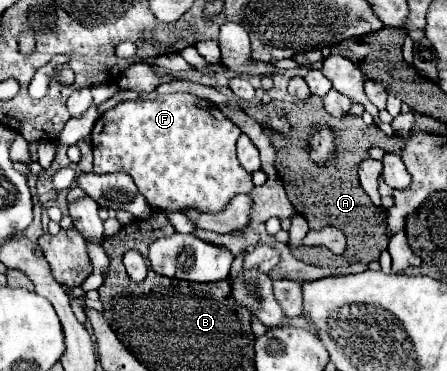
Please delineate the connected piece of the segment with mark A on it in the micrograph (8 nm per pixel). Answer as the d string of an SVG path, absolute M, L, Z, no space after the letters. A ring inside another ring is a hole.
M310 96L306 102L290 102L290 100L272 100L270 104L258 104L244 108L251 117L269 128L270 116L286 116L290 122L290 134L270 132L272 144L276 146L278 158L278 174L286 186L286 194L294 206L294 210L304 216L310 224L310 230L322 230L324 226L336 226L346 236L346 250L342 256L336 256L328 250L328 254L294 254L298 260L316 266L344 266L350 262L372 262L378 260L380 252L388 248L388 236L384 232L386 212L376 208L368 194L362 190L358 180L358 164L368 158L368 150L372 146L380 146L390 150L394 144L394 136L386 136L378 126L366 126L360 116L332 116L324 110L324 100L318 96ZM312 124L328 124L336 132L336 158L326 166L312 164L308 156L308 138Z

